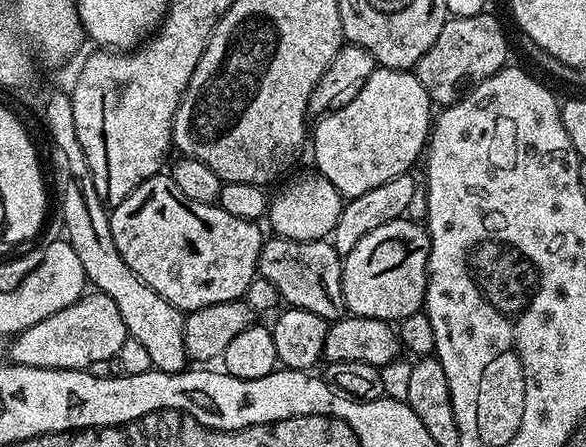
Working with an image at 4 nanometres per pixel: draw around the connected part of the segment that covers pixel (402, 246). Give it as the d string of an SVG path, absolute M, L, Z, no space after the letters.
M405 216L392 220L388 224L380 224L380 228L376 228L376 232L368 232L368 236L364 236L364 240L360 240L360 244L356 244L356 248L352 248L352 252L345 254L342 260L342 300L345 309L349 311L355 318L375 318L381 322L397 324L402 319L419 313L423 309L426 301L426 265L430 259L430 233L427 232L422 222L414 222Z

